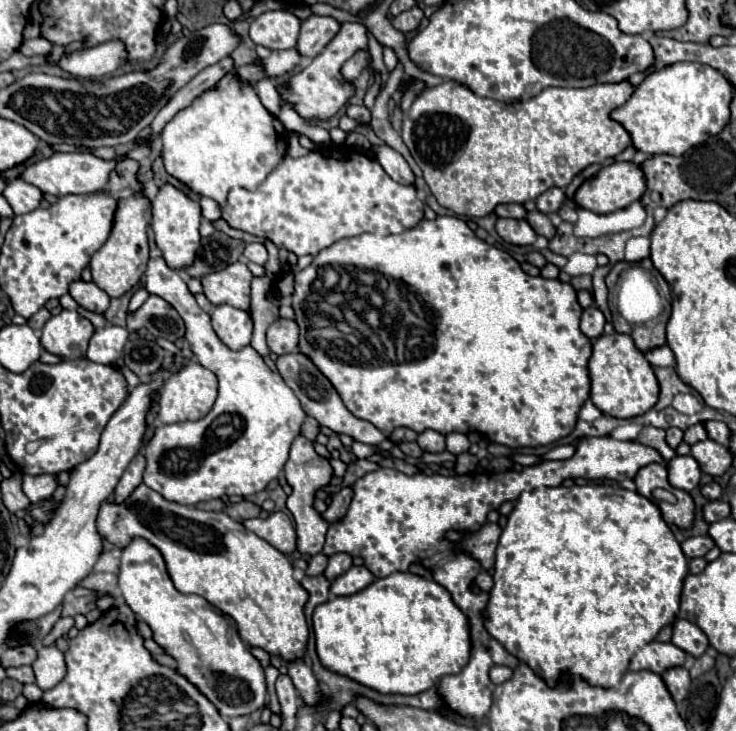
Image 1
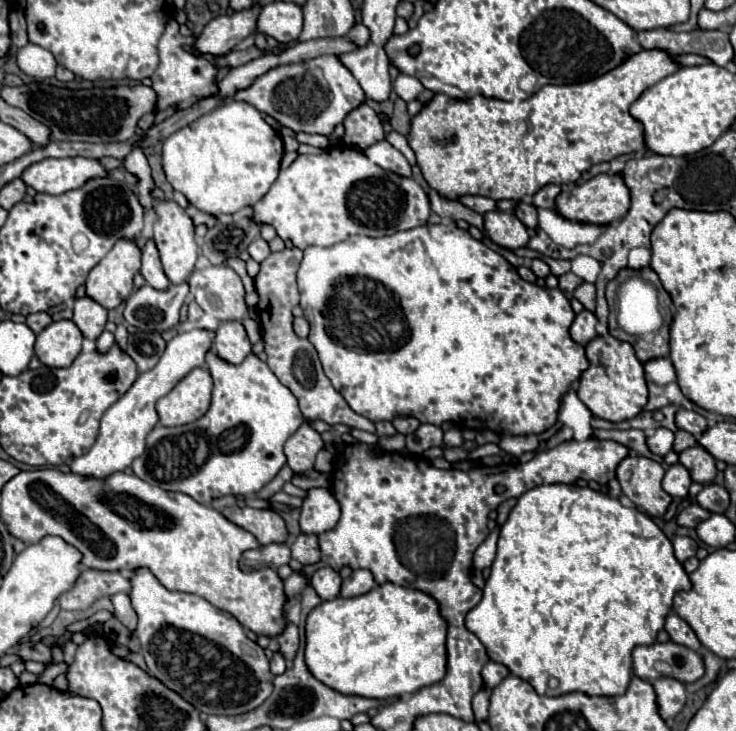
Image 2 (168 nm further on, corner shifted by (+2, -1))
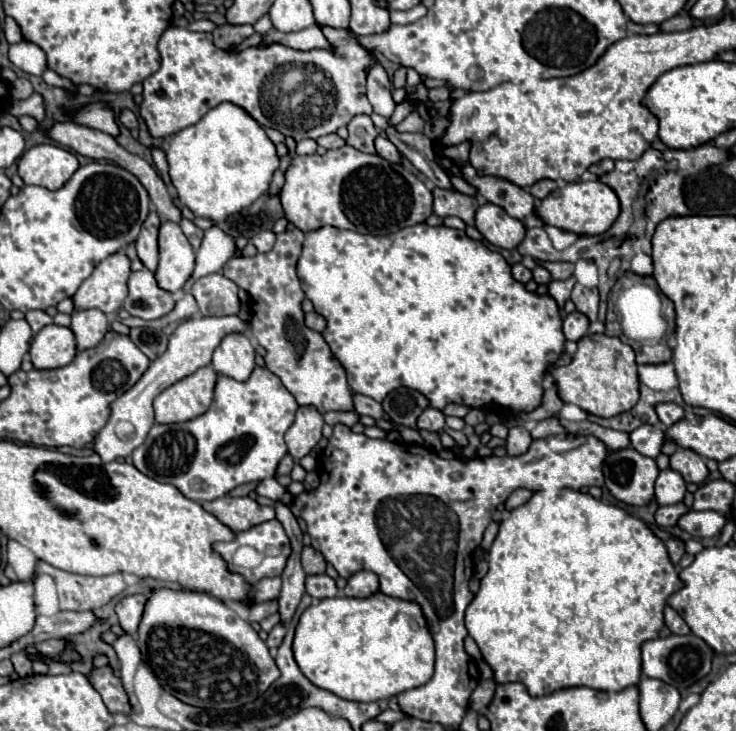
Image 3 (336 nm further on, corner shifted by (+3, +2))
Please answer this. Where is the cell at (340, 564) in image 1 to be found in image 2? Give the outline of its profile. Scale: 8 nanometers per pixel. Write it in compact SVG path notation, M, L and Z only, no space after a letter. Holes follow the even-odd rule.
M325 566L325 568L319 568L313 578L311 578L311 586L317 590L317 594L323 598L323 600L329 600L329 598L335 598L339 594L339 588L341 588L341 576L337 570L333 570L331 566Z

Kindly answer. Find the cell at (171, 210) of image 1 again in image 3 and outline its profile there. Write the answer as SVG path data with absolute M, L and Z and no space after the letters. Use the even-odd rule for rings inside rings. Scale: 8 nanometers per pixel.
M178 223L160 225L160 261L154 271L158 287L178 293L194 271L194 251Z

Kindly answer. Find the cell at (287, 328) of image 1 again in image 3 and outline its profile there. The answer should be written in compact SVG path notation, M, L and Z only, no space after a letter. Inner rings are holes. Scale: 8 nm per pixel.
M306 313L306 323L308 323L308 327L310 329L314 329L314 331L324 331L326 329L326 319L322 317L322 315L318 315L318 313Z

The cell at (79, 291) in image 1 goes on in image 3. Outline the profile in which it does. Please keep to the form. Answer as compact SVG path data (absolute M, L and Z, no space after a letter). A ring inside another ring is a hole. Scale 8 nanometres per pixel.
M98 309L74 311L70 329L76 337L76 349L86 351L90 347L96 347L96 343L102 341L104 333L108 331L108 321L106 315Z

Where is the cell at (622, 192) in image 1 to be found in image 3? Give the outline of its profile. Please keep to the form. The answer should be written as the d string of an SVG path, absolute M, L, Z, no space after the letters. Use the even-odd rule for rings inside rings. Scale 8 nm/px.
M598 179L578 181L558 187L556 191L552 191L552 195L544 197L540 201L540 207L536 207L536 215L542 219L544 225L552 225L576 235L600 235L620 215L620 201L616 199L616 193Z

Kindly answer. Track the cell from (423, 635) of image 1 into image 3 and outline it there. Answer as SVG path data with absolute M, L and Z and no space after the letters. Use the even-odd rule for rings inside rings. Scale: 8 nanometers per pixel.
M376 593L368 599L332 597L310 605L296 625L292 651L300 671L316 687L348 701L368 703L390 699L412 687L428 683L434 671L434 643L432 635L428 635L428 627L424 627L424 615L420 615L420 607L416 607L412 601L392 599L384 593Z

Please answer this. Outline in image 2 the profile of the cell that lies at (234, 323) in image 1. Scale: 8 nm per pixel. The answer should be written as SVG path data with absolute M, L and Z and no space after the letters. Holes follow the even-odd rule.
M227 320L221 322L219 328L215 330L213 338L213 350L227 362L239 364L243 358L251 352L251 342L247 338L245 326L237 320Z

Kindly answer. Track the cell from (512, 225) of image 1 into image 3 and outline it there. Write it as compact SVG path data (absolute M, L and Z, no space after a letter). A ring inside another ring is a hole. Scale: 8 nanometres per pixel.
M492 203L480 205L474 221L482 237L502 249L514 249L524 239L526 233L522 221L512 219L506 211L500 211L500 207Z

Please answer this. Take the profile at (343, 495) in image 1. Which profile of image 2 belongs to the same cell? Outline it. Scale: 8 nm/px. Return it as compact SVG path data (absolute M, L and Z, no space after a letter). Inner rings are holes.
M327 488L309 490L301 508L301 530L305 534L323 534L339 522L339 502Z

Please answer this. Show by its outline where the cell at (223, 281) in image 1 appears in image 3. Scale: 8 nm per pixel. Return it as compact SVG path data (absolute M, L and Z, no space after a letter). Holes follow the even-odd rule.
M222 273L200 277L192 285L192 295L202 315L236 315L238 313L238 287Z

